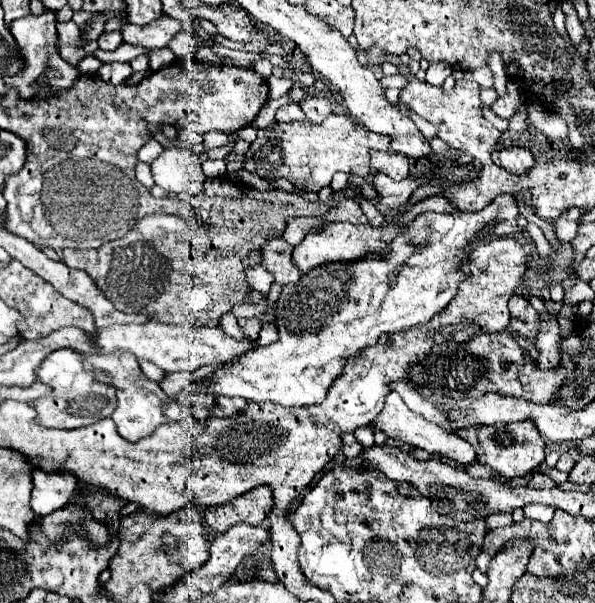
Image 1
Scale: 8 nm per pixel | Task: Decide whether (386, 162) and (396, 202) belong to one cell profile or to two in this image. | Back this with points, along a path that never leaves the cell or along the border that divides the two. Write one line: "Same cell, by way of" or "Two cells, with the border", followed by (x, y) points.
Two cells, with the border (375, 173), (384, 173), (386, 176), (392, 178), (392, 180), (397, 181), (402, 181), (410, 177)

